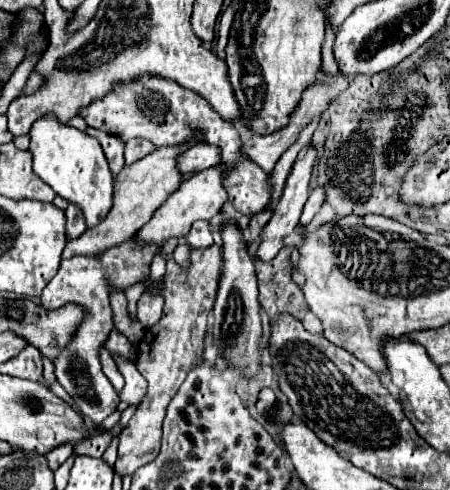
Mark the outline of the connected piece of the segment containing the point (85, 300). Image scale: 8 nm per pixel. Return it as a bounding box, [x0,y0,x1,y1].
[40,237,164,421]

